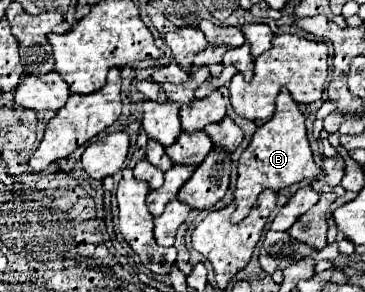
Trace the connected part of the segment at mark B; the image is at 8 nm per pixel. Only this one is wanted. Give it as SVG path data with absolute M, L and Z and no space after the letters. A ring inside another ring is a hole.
M280 90L276 98L276 112L274 116L264 122L252 136L252 142L240 156L240 166L238 166L238 182L234 190L234 204L236 210L232 214L232 222L240 222L242 218L248 216L252 210L258 194L264 188L272 188L274 192L300 182L304 178L316 178L320 176L320 166L312 158L312 150L306 138L306 128L304 128L304 114L300 112L298 104L292 100L288 90Z

